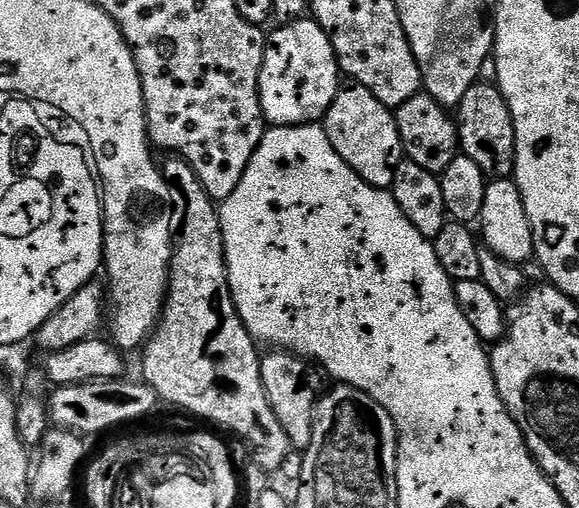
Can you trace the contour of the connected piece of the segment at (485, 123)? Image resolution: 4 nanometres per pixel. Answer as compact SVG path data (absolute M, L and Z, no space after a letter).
M477 81L462 97L454 118L460 128L460 150L489 179L506 179L516 169L516 138L510 105L495 83Z

